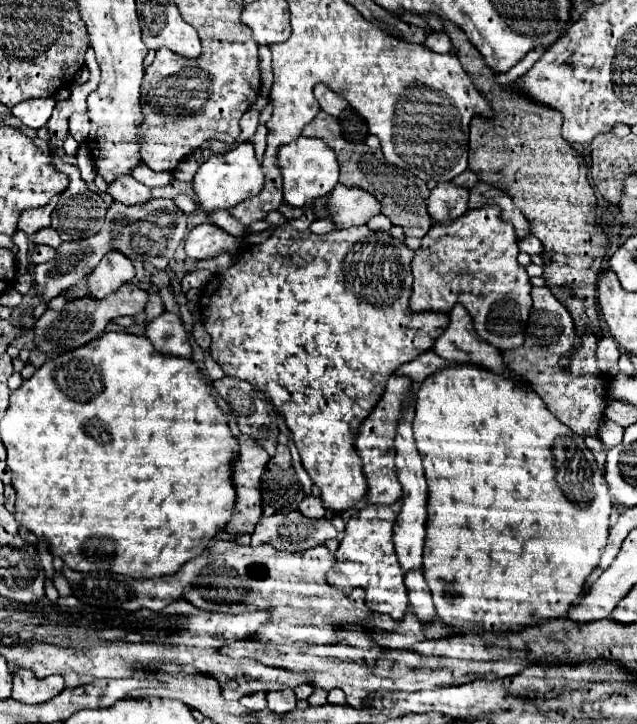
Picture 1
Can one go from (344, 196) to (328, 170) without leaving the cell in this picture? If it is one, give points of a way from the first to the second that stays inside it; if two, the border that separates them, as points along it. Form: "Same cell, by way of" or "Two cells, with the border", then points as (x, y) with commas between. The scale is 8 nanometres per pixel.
Two cells, with the border (326, 196), (327, 193), (330, 193), (337, 186), (338, 182)

